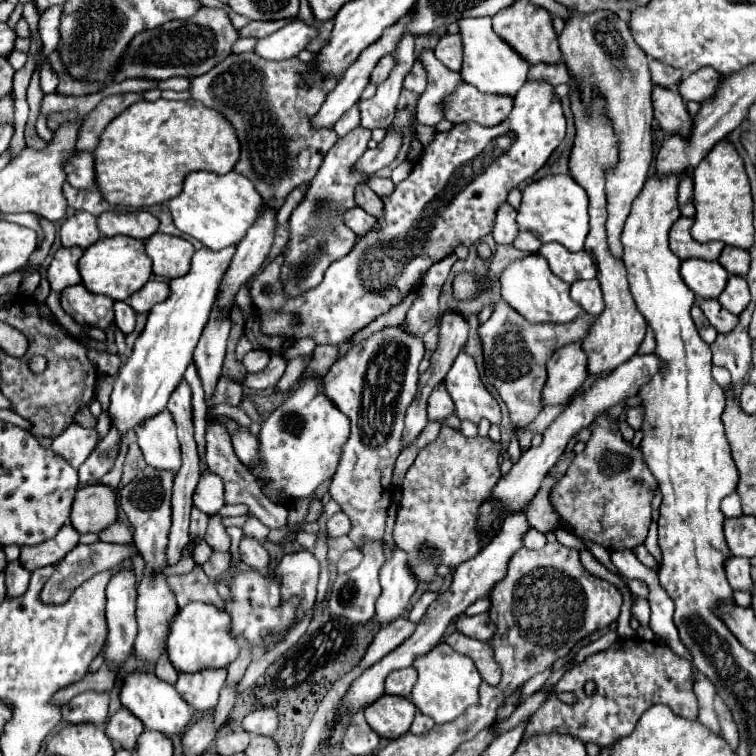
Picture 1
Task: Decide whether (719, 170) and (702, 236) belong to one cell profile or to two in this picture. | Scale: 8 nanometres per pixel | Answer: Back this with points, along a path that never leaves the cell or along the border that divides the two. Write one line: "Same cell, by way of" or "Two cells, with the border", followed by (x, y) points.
Same cell, by way of (711, 208), (703, 223)

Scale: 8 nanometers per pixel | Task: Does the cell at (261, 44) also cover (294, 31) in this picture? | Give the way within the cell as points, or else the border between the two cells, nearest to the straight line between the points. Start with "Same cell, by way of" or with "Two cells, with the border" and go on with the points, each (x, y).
Same cell, by way of (277, 40)

